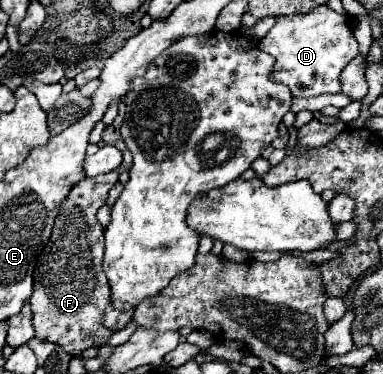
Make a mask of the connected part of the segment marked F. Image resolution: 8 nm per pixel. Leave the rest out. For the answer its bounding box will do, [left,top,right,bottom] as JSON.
[29,105,133,357]

